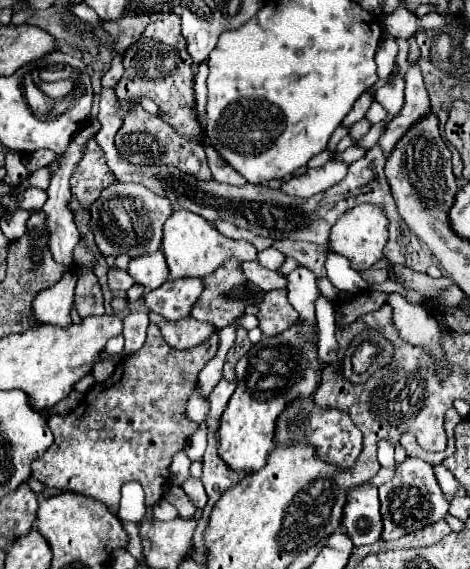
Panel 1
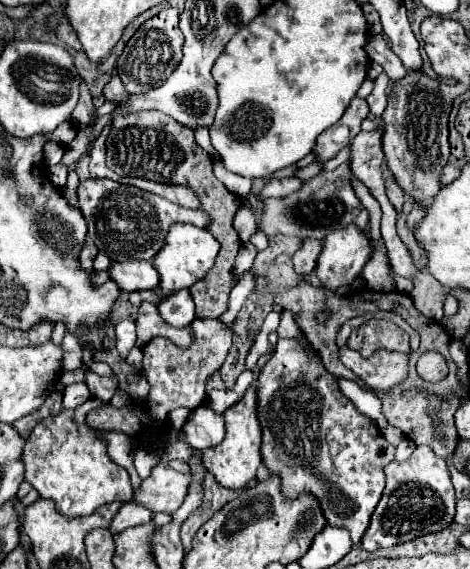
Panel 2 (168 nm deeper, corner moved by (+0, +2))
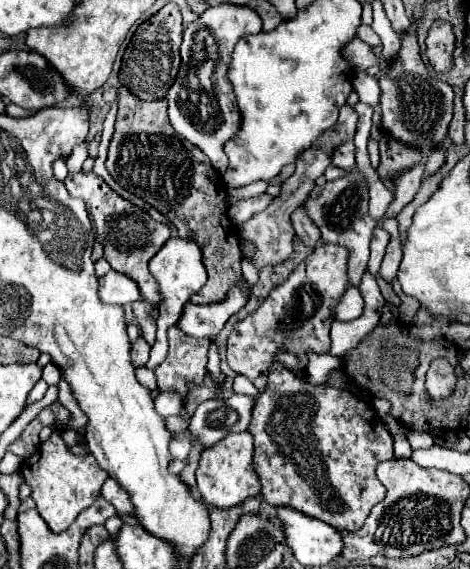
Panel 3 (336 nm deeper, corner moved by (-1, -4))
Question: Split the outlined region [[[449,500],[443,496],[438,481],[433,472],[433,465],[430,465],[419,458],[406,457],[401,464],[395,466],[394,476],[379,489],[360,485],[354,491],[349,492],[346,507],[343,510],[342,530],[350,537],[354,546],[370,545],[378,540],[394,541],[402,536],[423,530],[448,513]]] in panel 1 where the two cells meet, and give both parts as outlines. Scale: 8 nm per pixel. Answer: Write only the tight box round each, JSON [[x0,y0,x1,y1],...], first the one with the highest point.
[[379,457,449,541],[341,485,382,546]]

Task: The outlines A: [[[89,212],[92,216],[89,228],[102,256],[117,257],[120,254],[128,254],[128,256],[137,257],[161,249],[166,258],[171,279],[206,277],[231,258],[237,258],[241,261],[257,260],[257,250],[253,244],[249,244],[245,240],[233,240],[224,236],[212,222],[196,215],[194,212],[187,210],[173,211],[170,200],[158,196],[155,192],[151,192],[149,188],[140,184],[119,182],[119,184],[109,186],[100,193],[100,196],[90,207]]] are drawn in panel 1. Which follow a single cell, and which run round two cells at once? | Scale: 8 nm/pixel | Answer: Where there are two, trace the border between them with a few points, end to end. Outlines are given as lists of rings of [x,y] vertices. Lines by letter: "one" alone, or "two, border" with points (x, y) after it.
A: two, border (173, 211), (162, 224), (161, 248)

